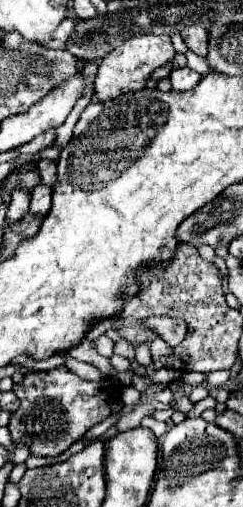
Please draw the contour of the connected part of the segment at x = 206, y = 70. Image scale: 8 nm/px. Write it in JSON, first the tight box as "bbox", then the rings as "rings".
{"bbox":[185,50,214,77],"rings":[[[190,50],[185,53],[185,56],[187,59],[187,66],[197,71],[202,77],[214,71],[204,57],[200,57]]]}

